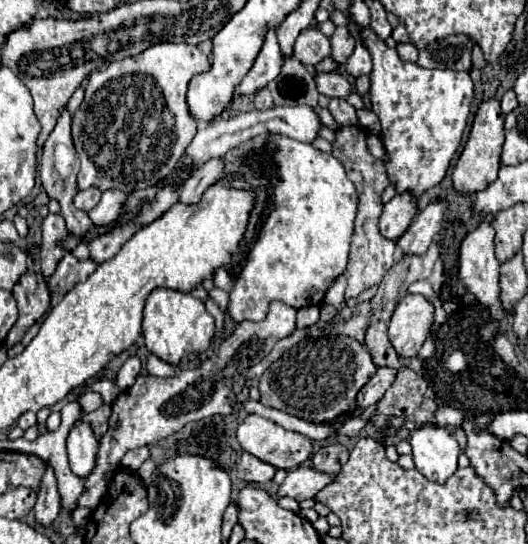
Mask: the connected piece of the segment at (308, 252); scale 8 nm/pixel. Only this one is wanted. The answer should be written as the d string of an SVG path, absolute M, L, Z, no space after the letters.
M272 135L272 139L278 145L278 151L274 155L278 175L278 185L274 187L276 203L258 235L258 241L248 253L246 265L242 267L242 273L236 279L234 289L230 293L228 313L236 323L246 319L262 321L266 317L270 301L274 299L280 299L292 305L294 309L320 305L328 287L332 285L332 279L342 275L348 263L350 237L354 229L354 217L357 215L358 194L354 185L348 181L342 163L336 157L314 149L310 143L294 141L282 135Z

